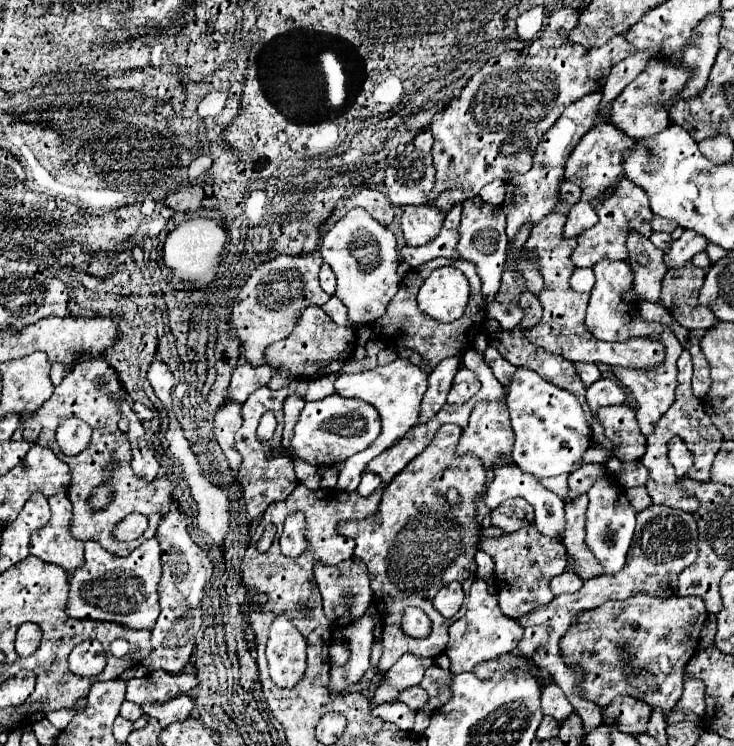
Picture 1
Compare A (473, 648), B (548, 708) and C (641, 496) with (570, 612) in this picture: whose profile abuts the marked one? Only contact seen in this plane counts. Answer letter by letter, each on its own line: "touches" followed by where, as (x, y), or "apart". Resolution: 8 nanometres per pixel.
A: touches (522, 635)
B: touches (564, 693)
C: touches (645, 508)

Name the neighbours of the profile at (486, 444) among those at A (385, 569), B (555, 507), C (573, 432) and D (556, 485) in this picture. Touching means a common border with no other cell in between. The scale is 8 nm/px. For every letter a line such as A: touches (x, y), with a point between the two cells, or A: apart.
A: touches (473, 455)
B: touches (493, 471)
C: touches (510, 426)
D: apart

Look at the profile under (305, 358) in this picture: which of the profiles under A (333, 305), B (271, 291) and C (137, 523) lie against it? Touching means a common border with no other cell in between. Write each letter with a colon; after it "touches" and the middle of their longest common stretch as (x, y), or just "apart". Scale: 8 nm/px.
A: touches (332, 319)
B: touches (290, 333)
C: apart

